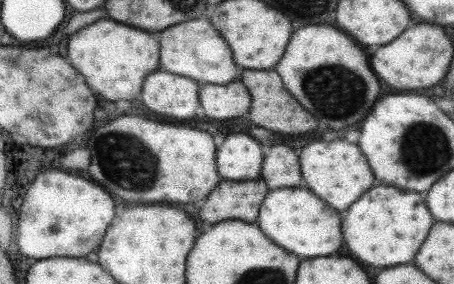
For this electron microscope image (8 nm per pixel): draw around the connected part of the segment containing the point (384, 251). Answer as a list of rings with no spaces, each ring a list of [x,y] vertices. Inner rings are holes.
[[[379,184],[367,190],[363,196],[359,196],[359,200],[355,200],[347,208],[341,220],[341,232],[347,250],[359,262],[387,268],[387,266],[411,262],[415,252],[419,250],[419,244],[423,244],[431,224],[433,218],[425,208],[423,196]]]

